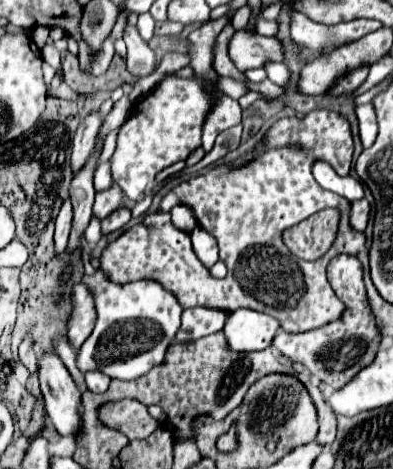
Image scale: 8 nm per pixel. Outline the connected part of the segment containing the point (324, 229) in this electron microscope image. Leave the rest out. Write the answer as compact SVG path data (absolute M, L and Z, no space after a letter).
M327 208L309 216L297 226L285 230L283 240L295 256L303 260L317 260L333 244L337 226L339 226L339 212L335 208Z

